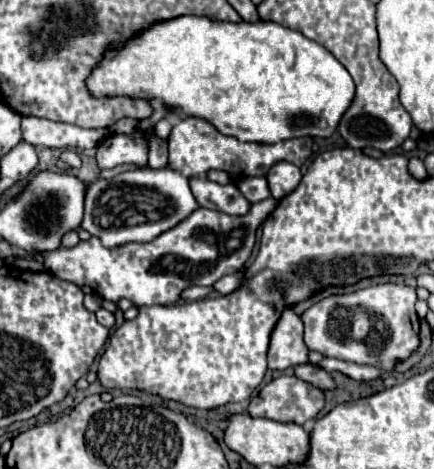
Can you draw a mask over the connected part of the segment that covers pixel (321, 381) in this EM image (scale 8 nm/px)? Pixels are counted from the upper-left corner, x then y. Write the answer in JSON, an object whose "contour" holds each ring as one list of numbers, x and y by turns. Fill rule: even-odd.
{"contour":[[298,365,298,367,294,369,294,373,296,373,298,379,302,379,302,381,314,385,314,387,318,387,320,391,330,391,330,389,334,389,334,379,332,379,332,375,326,373,324,369,320,369,320,367]]}

